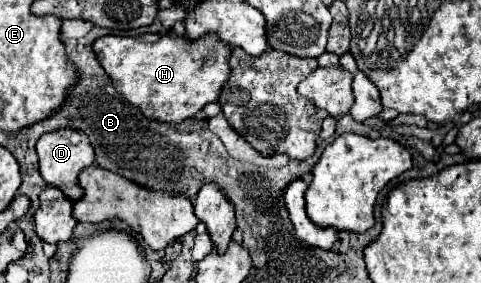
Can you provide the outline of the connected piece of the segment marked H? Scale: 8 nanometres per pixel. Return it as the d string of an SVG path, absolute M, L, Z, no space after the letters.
M142 34L142 36L102 36L94 42L94 52L106 74L112 78L114 88L134 106L138 106L148 118L160 122L182 122L192 118L198 110L202 110L210 102L218 102L220 90L228 80L230 68L230 44L218 40L218 36L210 34L198 40L186 40L176 34Z

